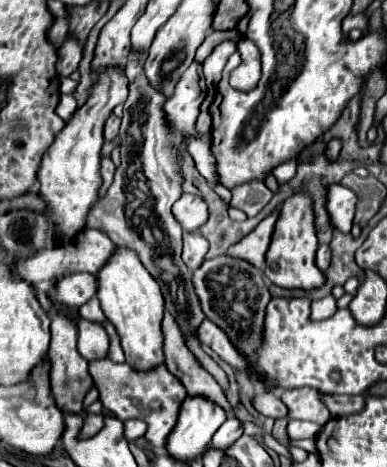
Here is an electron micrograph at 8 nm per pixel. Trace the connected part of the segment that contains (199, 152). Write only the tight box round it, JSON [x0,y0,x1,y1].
[189,138,231,202]

